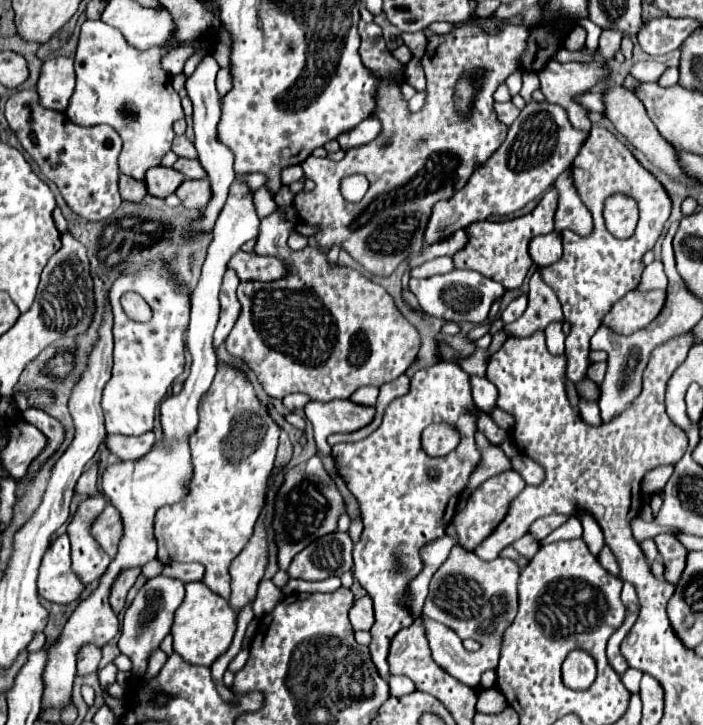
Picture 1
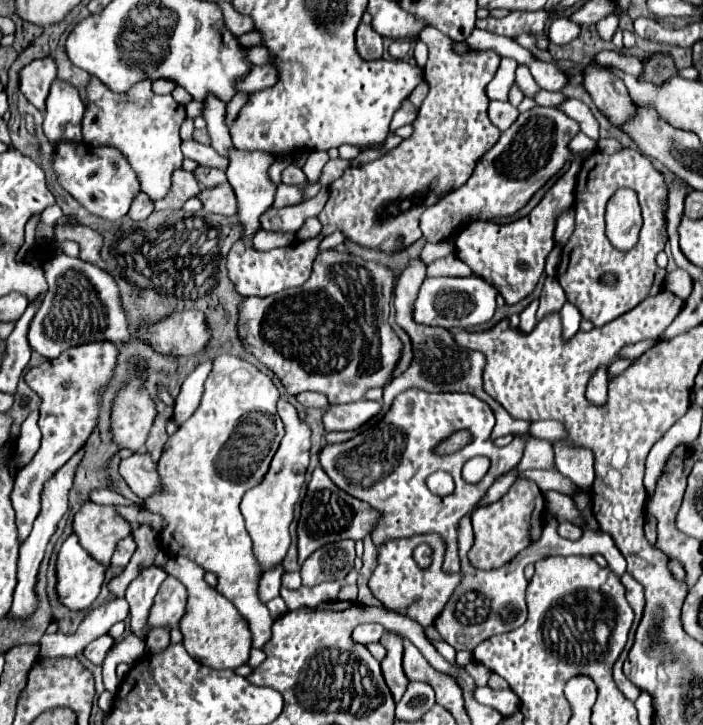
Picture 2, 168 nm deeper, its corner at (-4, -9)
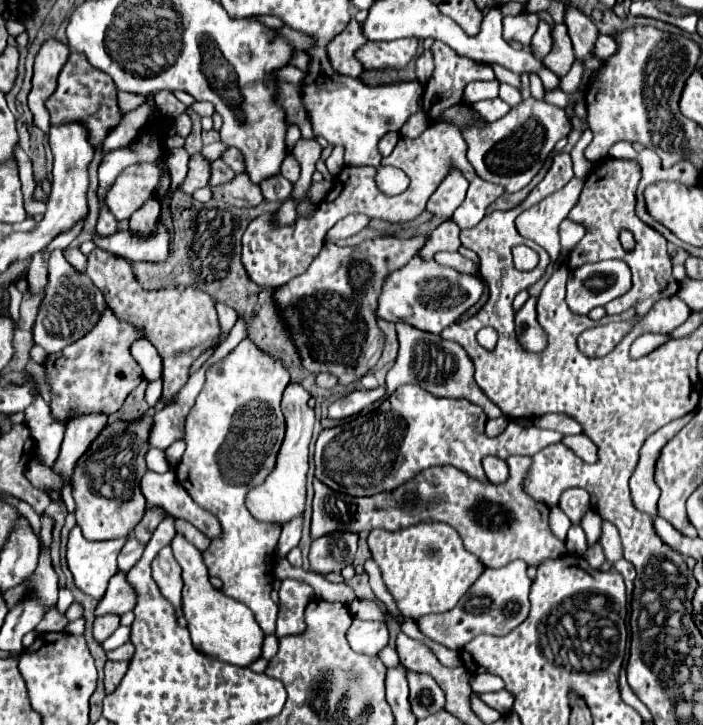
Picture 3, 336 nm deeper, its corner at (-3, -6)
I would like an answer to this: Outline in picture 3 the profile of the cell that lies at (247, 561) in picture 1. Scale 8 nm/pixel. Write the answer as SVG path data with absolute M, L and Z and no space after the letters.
M288 384L282 396L282 412L286 418L286 436L284 444L280 446L276 468L268 474L264 484L252 488L246 496L246 508L252 512L252 516L260 522L270 524L288 524L292 518L302 516L304 512L304 500L306 500L306 472L308 472L308 444L312 438L312 426L314 426L314 410L308 408L310 394L300 384Z

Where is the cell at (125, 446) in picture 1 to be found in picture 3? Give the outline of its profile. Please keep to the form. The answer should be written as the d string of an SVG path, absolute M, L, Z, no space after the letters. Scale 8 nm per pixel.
M146 470L144 480L140 482L140 490L144 492L144 498L146 498L148 506L164 508L170 516L182 518L182 520L194 524L208 538L214 538L214 536L220 534L218 520L210 512L202 510L184 492L184 488L180 488L174 472L158 474L158 472Z

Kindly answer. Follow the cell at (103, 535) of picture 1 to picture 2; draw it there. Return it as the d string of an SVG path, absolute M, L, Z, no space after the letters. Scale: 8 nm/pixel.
M133 537L123 539L123 541L117 545L115 553L113 553L111 567L119 567L119 569L123 569L123 567L129 563L129 559L131 559L133 553L135 553L135 541L133 541Z

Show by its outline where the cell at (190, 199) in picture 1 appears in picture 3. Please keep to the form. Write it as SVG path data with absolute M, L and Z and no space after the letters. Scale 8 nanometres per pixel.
M236 174L236 178L230 180L228 184L222 184L220 188L210 188L210 190L214 200L224 202L228 206L236 206L236 208L258 206L264 200L260 188L252 184L246 174Z

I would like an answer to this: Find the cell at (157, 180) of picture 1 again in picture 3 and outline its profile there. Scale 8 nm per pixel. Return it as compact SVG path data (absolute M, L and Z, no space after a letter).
M200 154L192 156L188 162L188 174L184 178L184 182L172 190L172 192L184 192L184 194L192 194L198 188L204 188L208 184L210 178L210 162L204 160Z

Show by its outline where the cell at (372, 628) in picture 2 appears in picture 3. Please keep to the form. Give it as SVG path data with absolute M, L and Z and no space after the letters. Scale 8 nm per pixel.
M354 618L346 638L354 652L376 656L378 650L388 644L388 628L384 622L364 622Z

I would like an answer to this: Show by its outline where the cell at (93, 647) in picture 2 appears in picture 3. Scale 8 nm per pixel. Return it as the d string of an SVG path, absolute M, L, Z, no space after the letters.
M100 616L98 620L94 620L94 628L92 628L92 634L94 634L94 640L98 644L102 644L116 628L120 626L120 618L118 616Z

